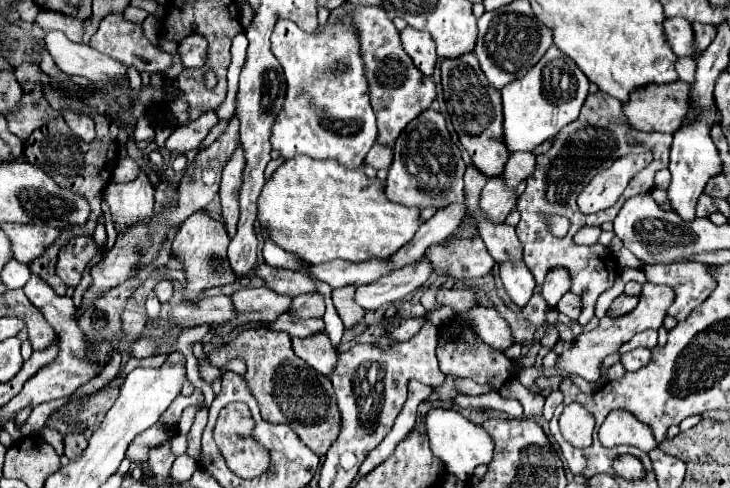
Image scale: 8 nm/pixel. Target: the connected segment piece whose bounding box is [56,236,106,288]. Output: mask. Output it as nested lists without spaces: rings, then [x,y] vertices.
[[[70,236],[68,242],[60,246],[56,274],[64,280],[66,286],[76,288],[90,260],[96,254],[104,254],[104,252],[106,252],[106,244],[104,246],[96,244],[92,236]]]

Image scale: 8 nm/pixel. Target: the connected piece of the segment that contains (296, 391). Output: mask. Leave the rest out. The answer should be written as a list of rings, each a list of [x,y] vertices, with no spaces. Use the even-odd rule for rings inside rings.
[[[264,326],[244,328],[234,340],[208,354],[208,360],[222,372],[226,372],[224,366],[234,358],[246,362],[246,372],[242,378],[248,382],[248,390],[252,390],[262,418],[272,424],[292,426],[292,430],[310,450],[314,450],[318,456],[324,456],[338,436],[340,416],[336,408],[336,396],[330,380],[324,374],[318,374],[304,360],[292,354],[290,336],[286,332],[268,330]]]

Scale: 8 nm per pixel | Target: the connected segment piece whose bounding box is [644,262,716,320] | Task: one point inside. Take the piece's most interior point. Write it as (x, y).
(692, 283)

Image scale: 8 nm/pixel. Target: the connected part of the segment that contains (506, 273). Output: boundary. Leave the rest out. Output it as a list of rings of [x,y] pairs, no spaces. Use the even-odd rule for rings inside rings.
[[[524,260],[500,264],[500,280],[516,306],[524,306],[536,288],[536,282]]]

